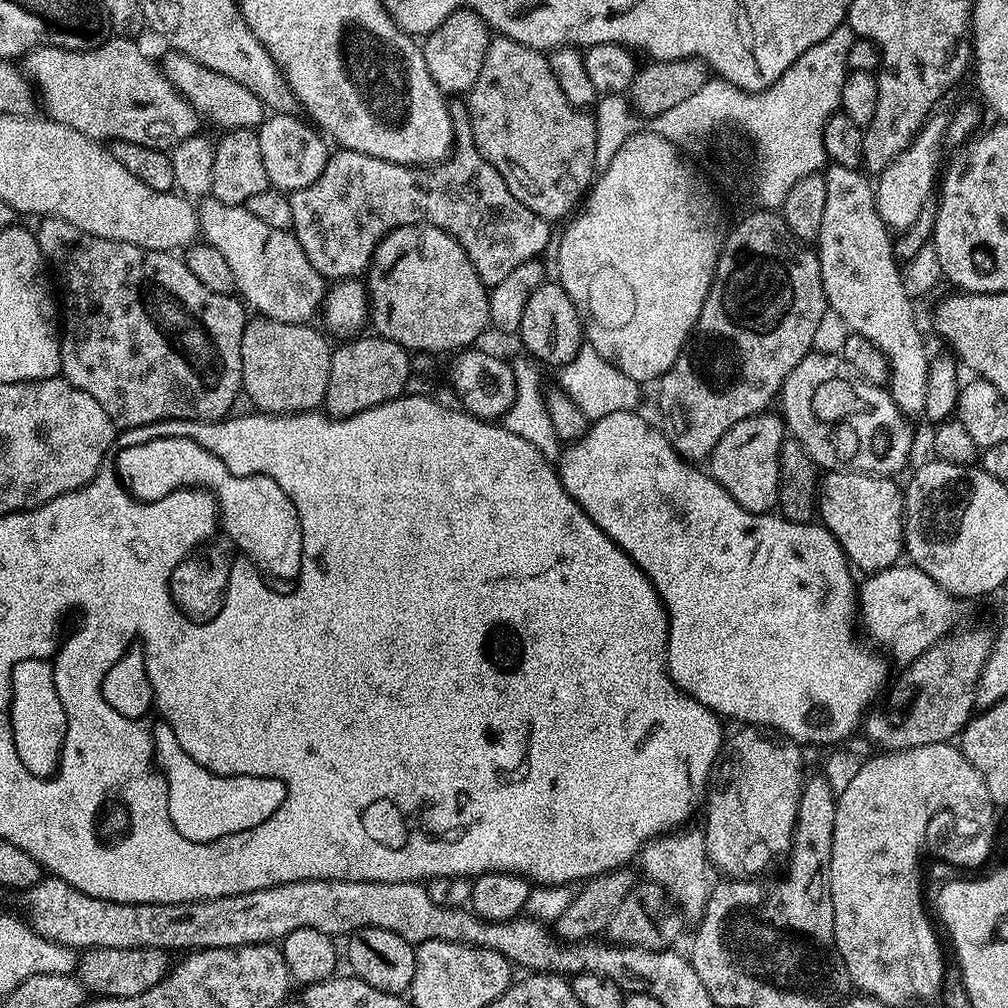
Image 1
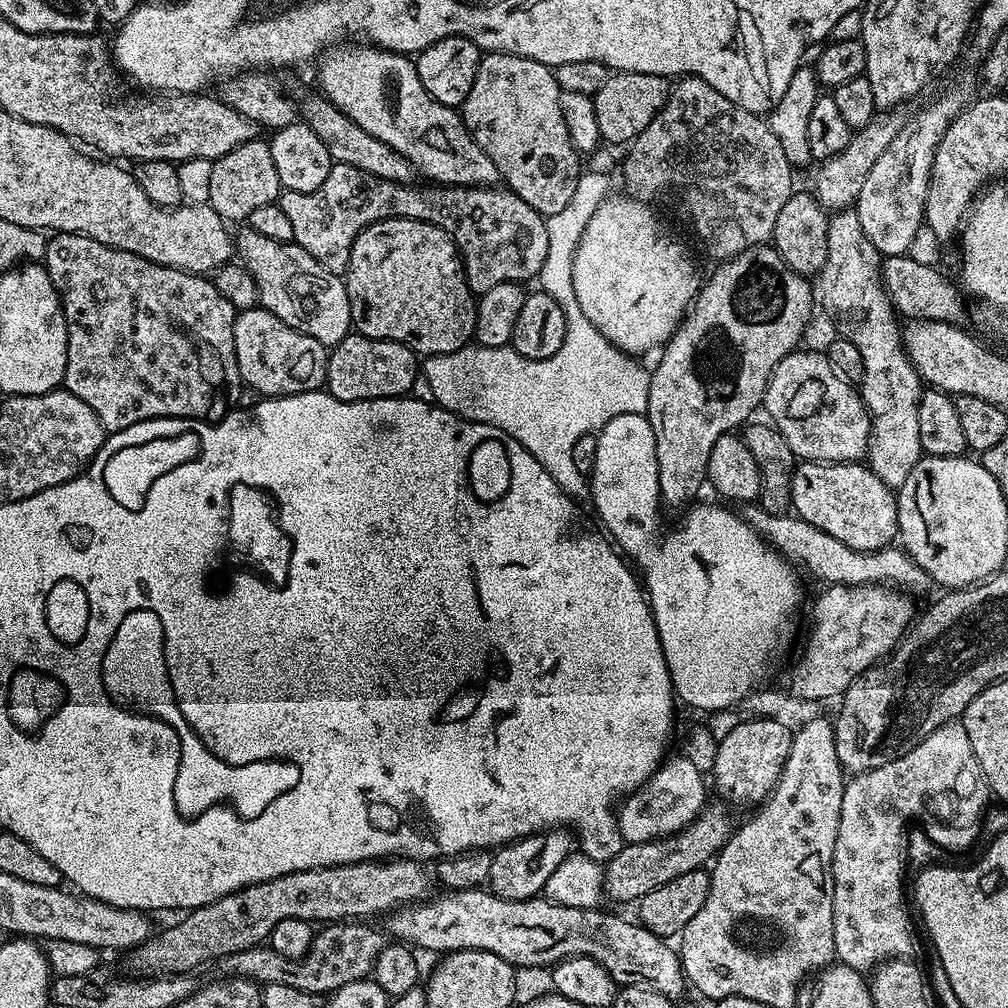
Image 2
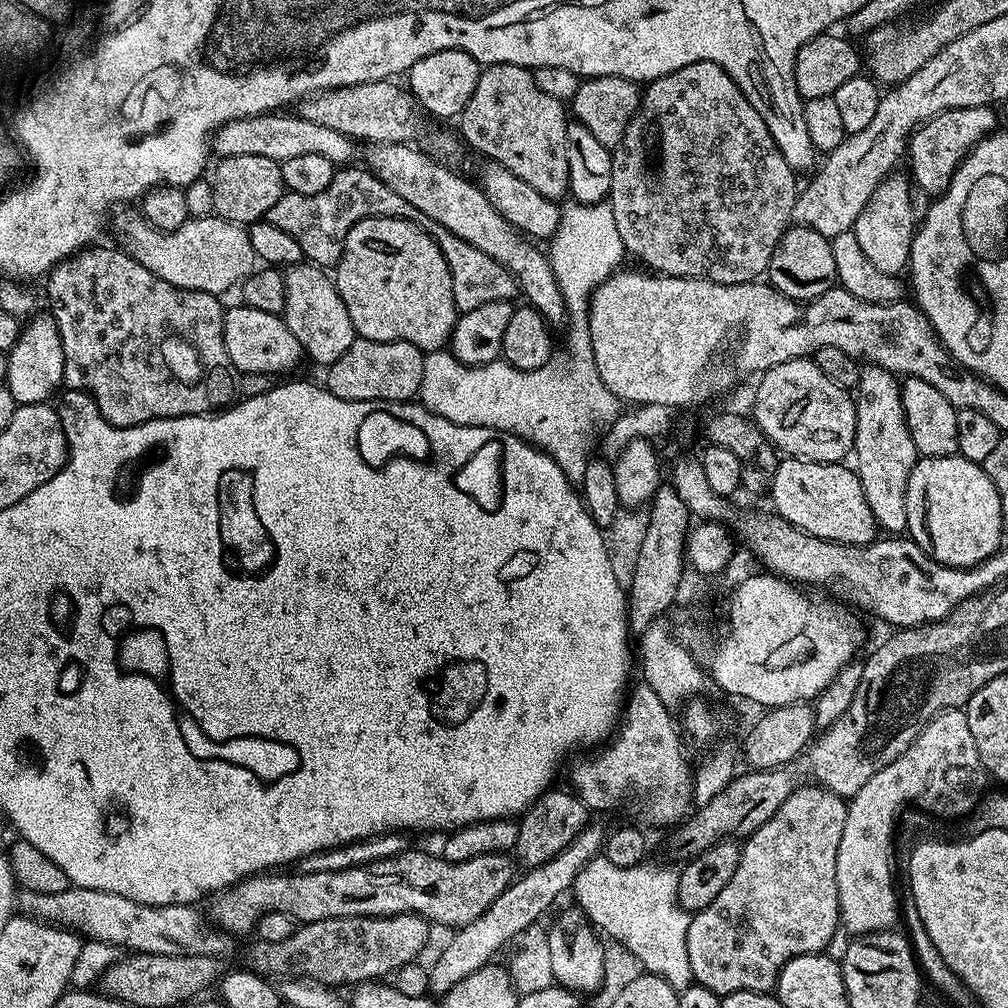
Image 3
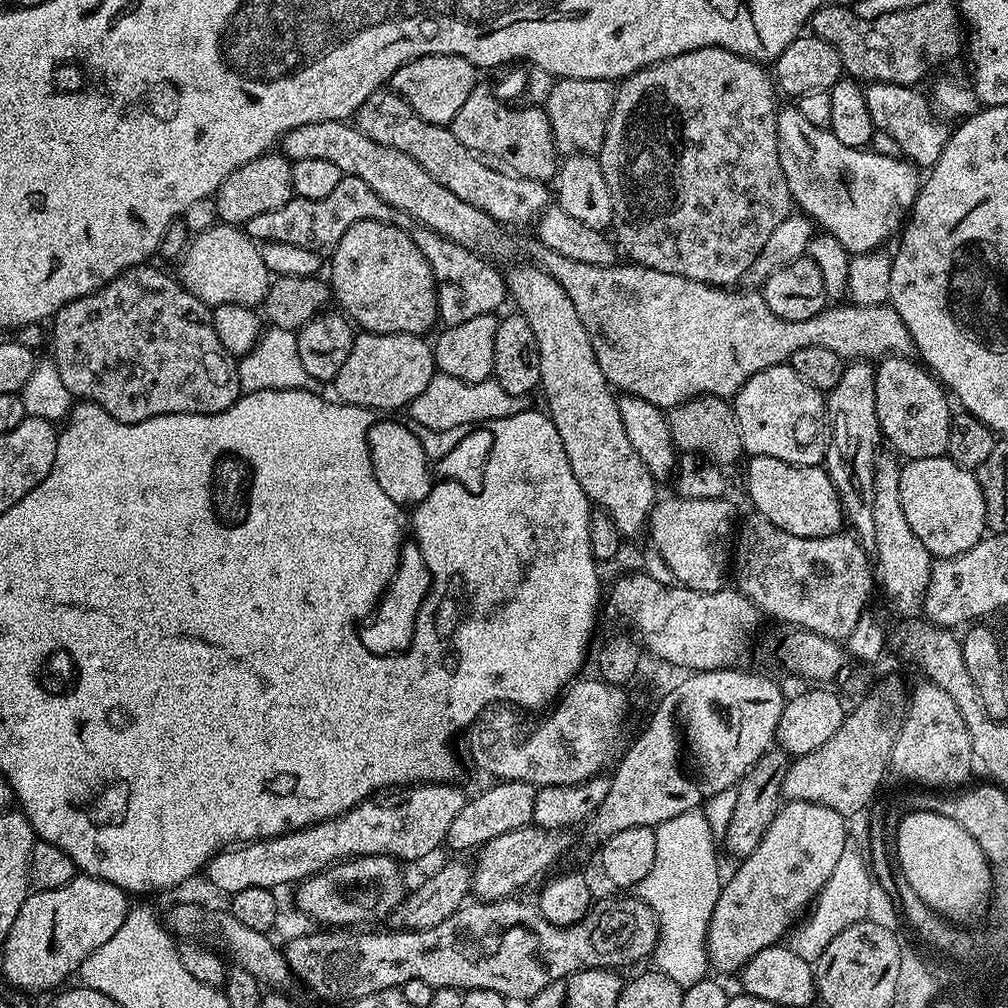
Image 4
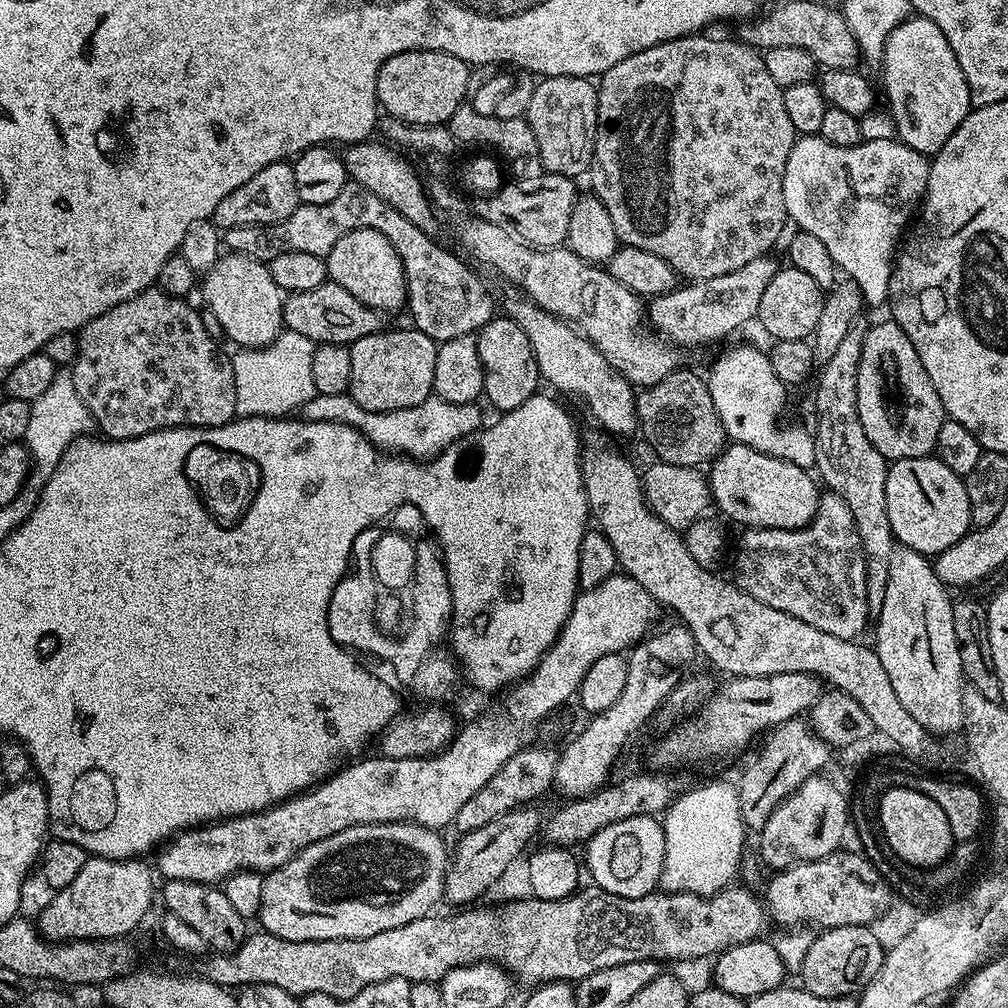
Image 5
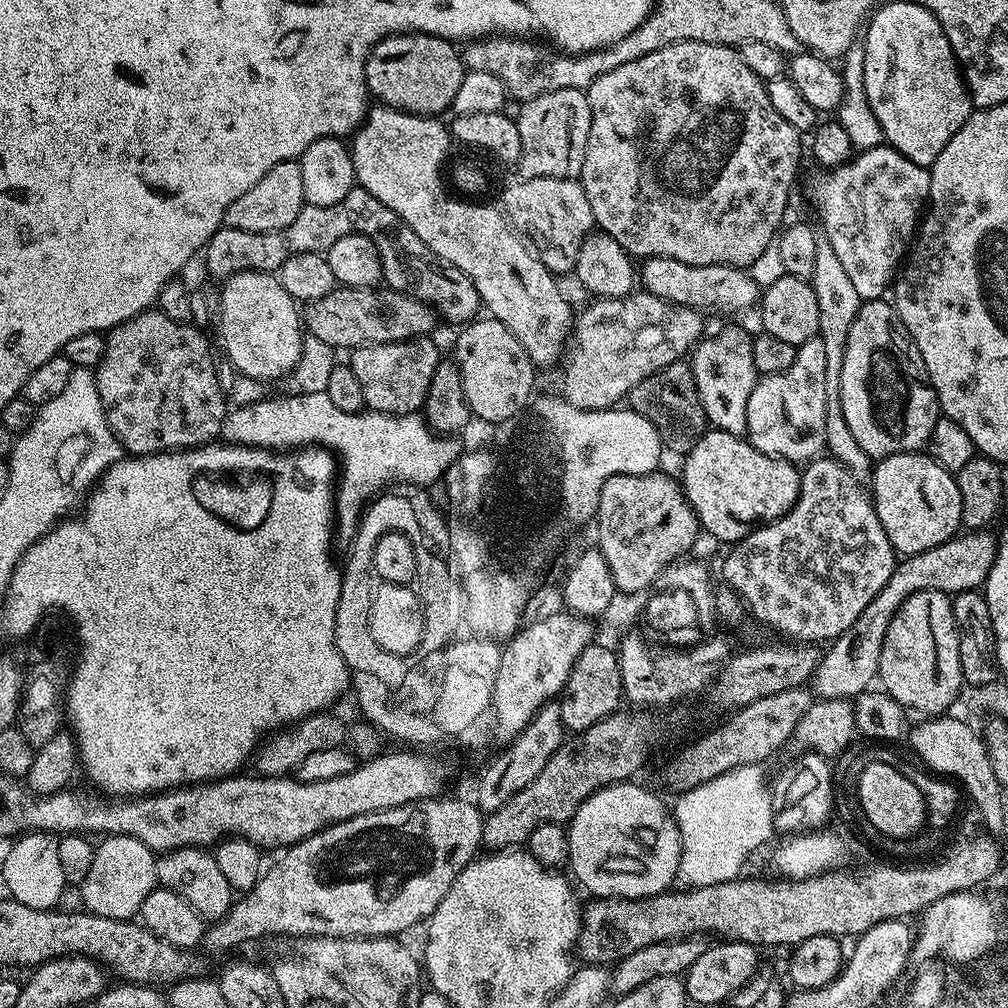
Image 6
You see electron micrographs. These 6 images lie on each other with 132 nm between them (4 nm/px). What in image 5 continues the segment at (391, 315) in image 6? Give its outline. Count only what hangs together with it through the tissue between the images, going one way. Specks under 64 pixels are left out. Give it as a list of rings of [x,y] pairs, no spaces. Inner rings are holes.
[[[325,282],[322,286],[314,286],[314,290],[302,290],[285,295],[284,328],[294,334],[303,334],[317,344],[342,344],[351,346],[358,338],[366,338],[370,334],[381,331],[381,313],[376,312],[366,302],[358,302],[350,290],[342,290],[342,286]]]

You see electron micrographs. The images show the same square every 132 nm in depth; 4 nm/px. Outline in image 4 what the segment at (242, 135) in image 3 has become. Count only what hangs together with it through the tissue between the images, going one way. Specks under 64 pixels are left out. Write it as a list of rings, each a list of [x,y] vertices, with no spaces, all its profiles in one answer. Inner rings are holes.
[[[343,120],[310,122],[287,132],[279,141],[278,148],[287,160],[323,158],[325,162],[338,166],[341,174],[362,178],[362,182],[366,182],[366,186],[370,186],[382,202],[410,214],[410,218],[450,238],[450,242],[458,242],[458,246],[466,246],[485,258],[506,256],[512,250],[511,238],[504,236],[505,229],[490,218],[490,214],[470,206],[470,202],[462,202],[458,194],[450,194],[450,190],[434,182],[434,178],[430,178],[430,174],[426,174],[426,170],[422,170],[410,154],[402,154],[402,150],[394,150],[394,146],[382,146],[382,142],[366,138],[366,134],[357,130],[355,123]]]

